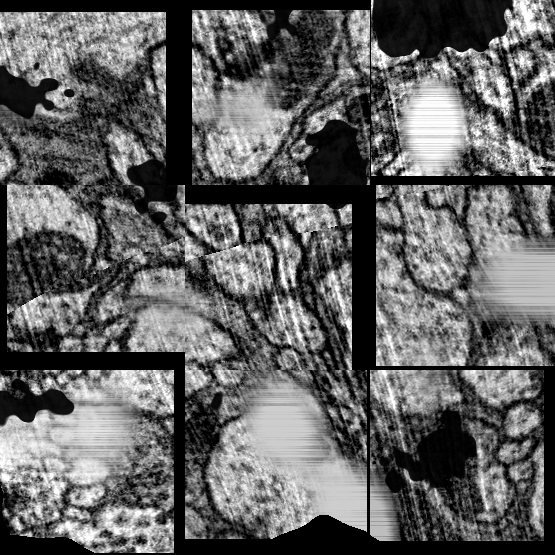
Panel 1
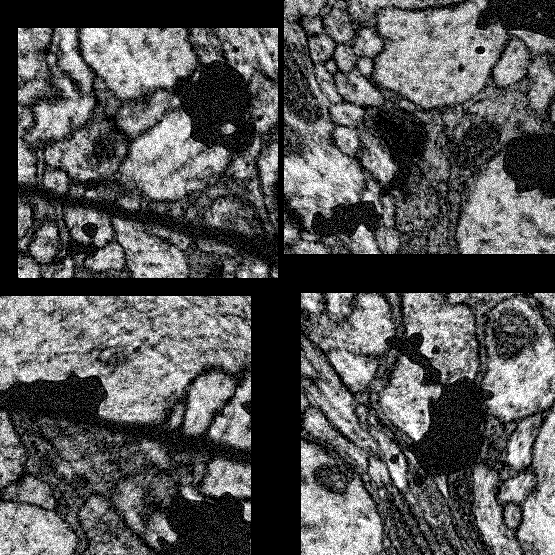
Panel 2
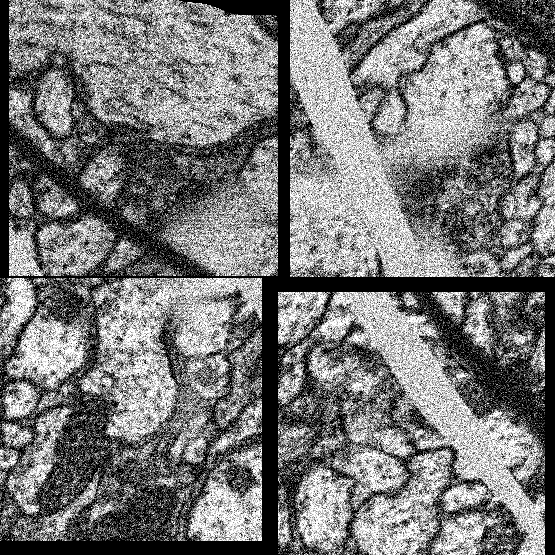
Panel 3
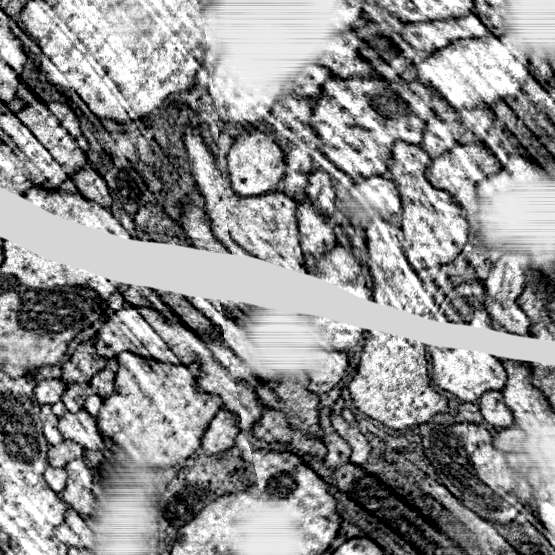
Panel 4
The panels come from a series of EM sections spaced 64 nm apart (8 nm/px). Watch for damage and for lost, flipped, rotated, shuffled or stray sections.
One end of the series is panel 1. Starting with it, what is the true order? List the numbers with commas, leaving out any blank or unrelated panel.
1, 3, 4, 2

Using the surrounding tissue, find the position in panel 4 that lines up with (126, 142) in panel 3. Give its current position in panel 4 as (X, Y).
(170, 108)

